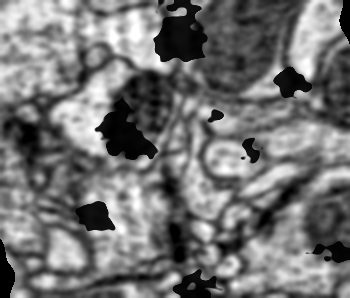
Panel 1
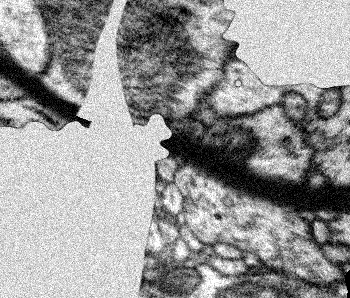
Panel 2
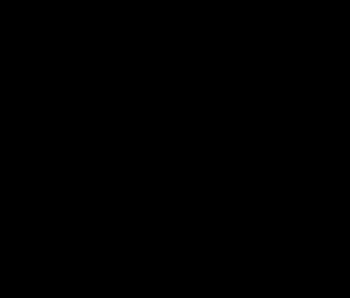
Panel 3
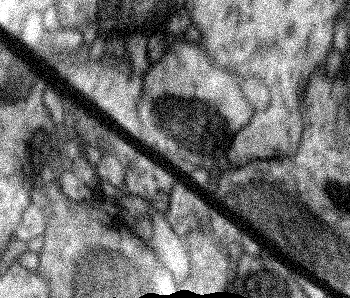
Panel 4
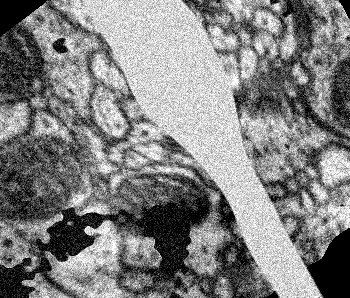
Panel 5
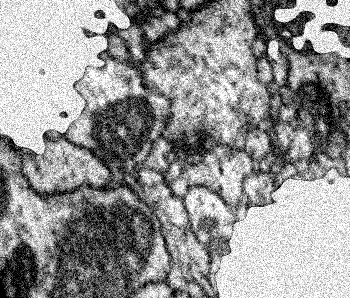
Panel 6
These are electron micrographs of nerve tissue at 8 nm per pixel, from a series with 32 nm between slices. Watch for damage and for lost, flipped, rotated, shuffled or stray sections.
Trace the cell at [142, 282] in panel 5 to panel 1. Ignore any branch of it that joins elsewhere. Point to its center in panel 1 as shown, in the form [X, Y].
[94, 57]

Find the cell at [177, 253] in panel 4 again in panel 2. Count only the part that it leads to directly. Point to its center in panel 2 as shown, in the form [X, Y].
[21, 119]

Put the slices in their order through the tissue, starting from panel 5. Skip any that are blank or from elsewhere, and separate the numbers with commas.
5, 1, 4, 6, 2

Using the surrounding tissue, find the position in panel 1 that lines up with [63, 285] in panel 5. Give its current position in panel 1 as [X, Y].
[127, 12]

